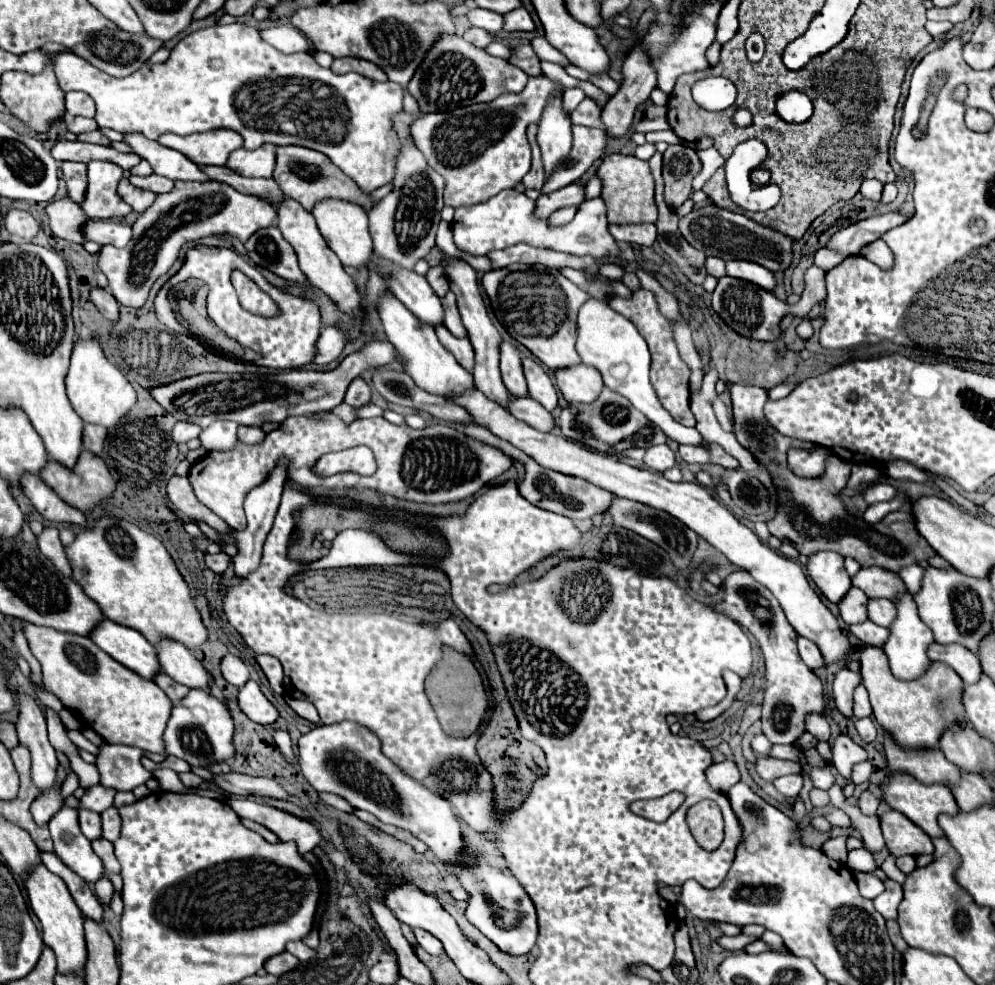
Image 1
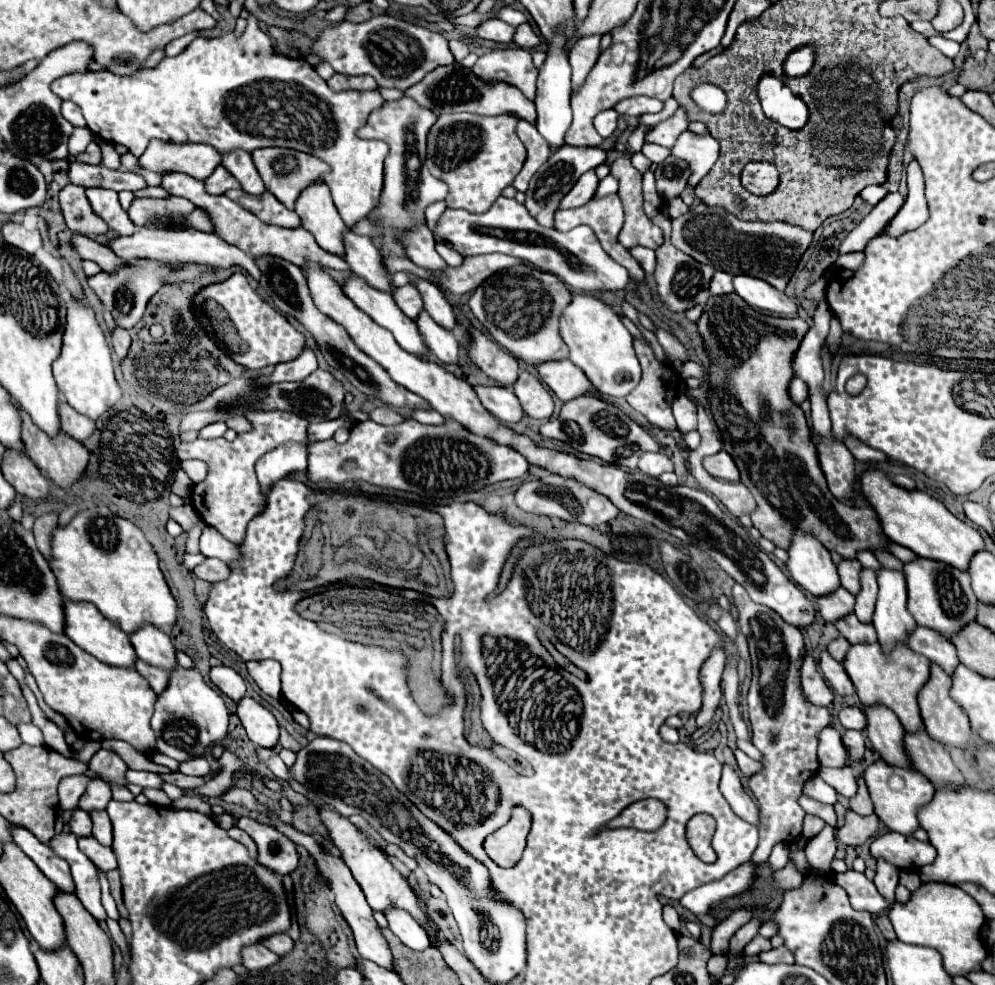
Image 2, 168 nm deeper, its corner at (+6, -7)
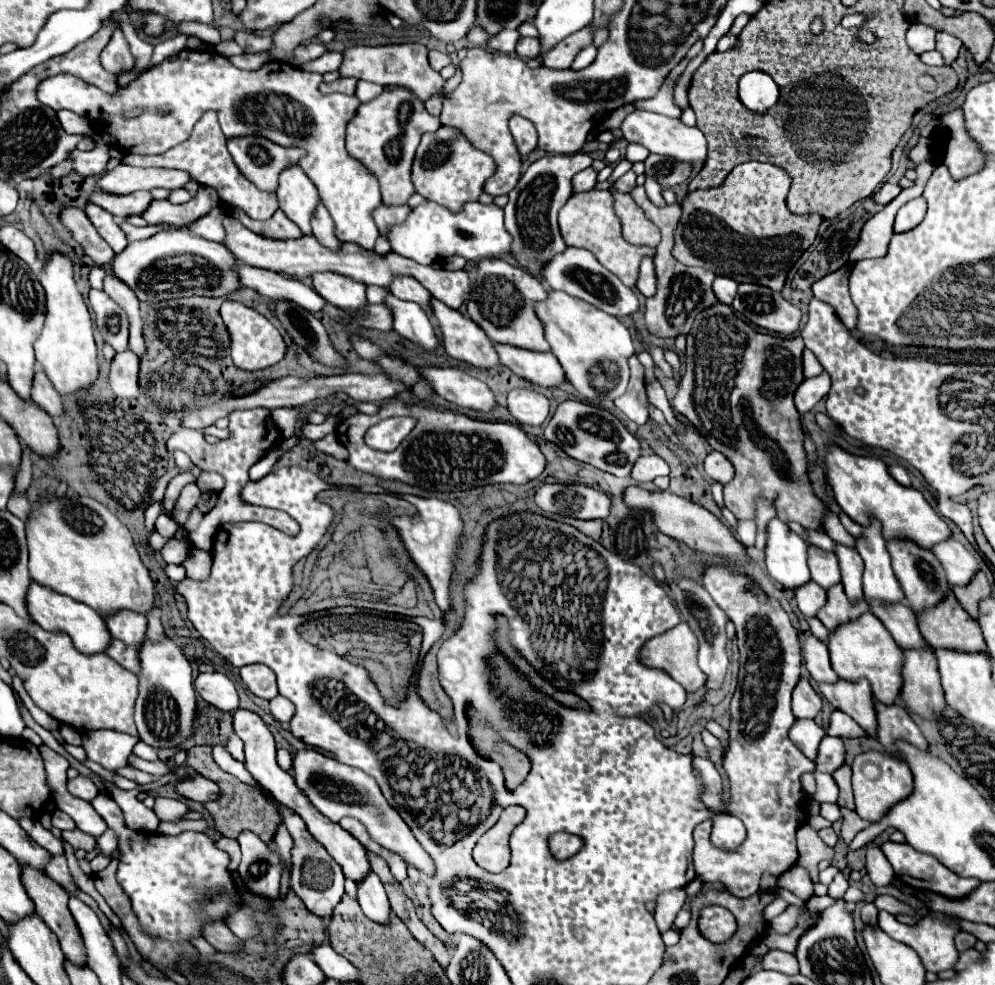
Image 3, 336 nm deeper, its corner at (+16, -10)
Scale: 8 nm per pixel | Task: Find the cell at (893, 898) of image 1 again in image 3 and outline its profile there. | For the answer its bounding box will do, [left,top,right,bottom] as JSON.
[866,841,894,887]

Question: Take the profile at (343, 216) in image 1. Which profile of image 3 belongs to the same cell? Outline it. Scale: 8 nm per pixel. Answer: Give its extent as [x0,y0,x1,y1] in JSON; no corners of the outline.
[276,165,320,235]

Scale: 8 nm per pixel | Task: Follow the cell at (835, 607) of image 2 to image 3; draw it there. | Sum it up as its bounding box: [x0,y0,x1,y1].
[794,581,826,617]

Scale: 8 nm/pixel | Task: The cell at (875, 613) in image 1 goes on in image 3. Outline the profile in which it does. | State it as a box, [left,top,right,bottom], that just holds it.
[834,543,864,601]

